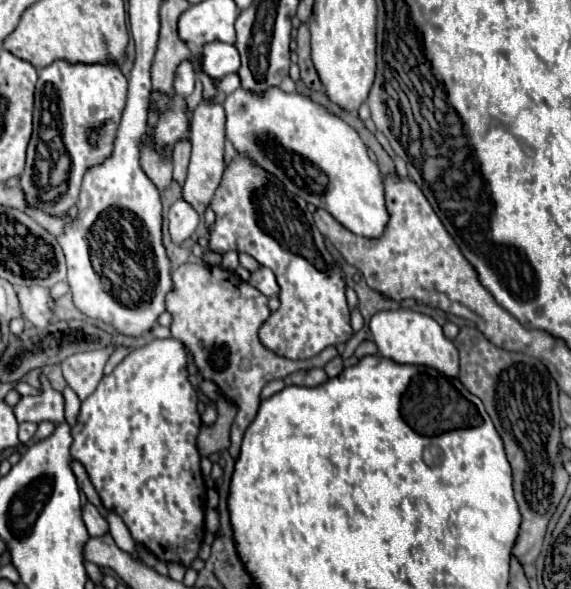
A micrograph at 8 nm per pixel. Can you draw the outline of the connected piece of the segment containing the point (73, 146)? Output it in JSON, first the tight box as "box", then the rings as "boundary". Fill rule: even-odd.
{"box":[20,61,128,215],"boundary":[[[54,61],[38,71],[34,133],[28,145],[26,169],[20,175],[20,187],[32,207],[52,215],[66,215],[78,203],[82,177],[88,167],[104,161],[112,151],[116,127],[126,105],[128,77],[114,61],[84,65]],[[88,129],[100,133],[98,147],[88,143]],[[64,143],[64,147],[60,147]]]}

